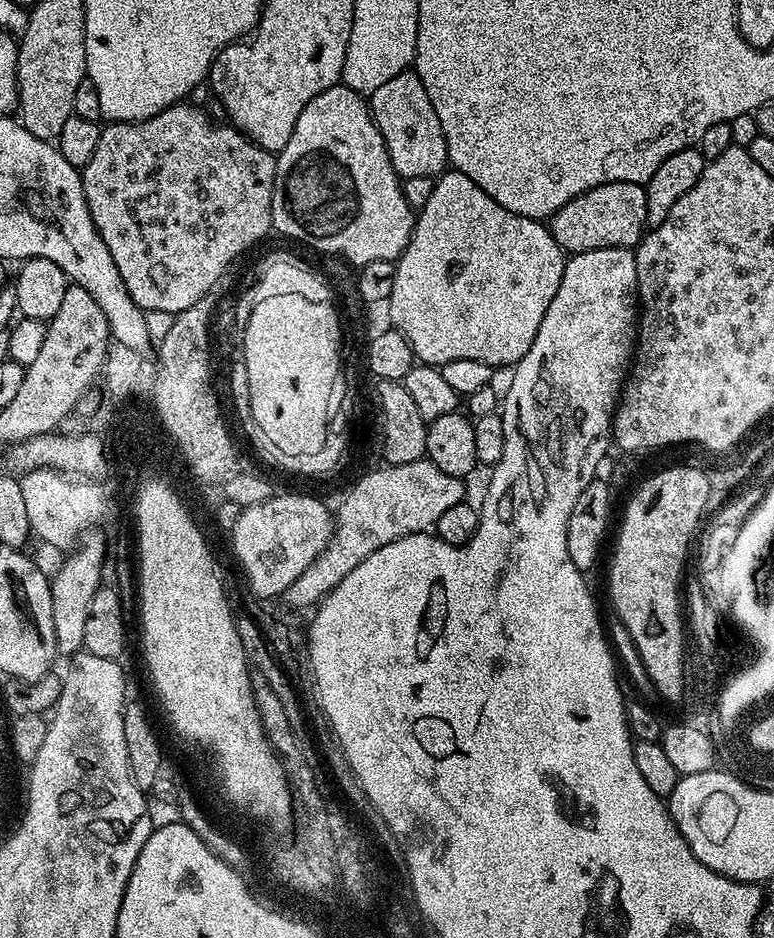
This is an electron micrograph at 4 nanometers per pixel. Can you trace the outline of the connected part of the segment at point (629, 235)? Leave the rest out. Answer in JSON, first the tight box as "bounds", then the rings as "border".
{"bounds":[550,182,648,254],"border":[[[610,182],[594,186],[594,190],[578,194],[578,198],[566,202],[562,210],[554,213],[550,218],[550,227],[554,242],[558,242],[558,246],[568,254],[599,248],[635,249],[648,228],[646,187],[634,182]]]}

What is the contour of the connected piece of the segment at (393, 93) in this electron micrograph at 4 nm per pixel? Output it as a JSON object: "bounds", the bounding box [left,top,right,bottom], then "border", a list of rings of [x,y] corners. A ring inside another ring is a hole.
{"bounds":[370,70,449,180],"border":[[[415,70],[394,74],[390,82],[378,86],[378,90],[370,93],[370,107],[374,122],[386,142],[386,150],[390,154],[394,170],[400,177],[404,180],[423,176],[436,178],[449,167],[446,134],[442,134],[442,122],[438,122],[438,114],[430,103],[430,97],[426,94],[426,86],[422,86],[422,78],[418,78]]]}

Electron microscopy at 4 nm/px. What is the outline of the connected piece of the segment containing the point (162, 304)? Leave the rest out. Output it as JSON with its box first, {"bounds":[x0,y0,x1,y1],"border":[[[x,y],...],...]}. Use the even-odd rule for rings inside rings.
{"bounds":[80,102,276,312],"border":[[[192,102],[172,104],[166,110],[154,114],[145,120],[137,120],[135,124],[117,124],[108,122],[100,129],[98,147],[90,162],[86,162],[80,174],[82,190],[86,194],[86,206],[90,210],[90,218],[110,250],[110,258],[114,258],[114,266],[122,276],[122,282],[128,285],[128,294],[137,306],[147,311],[181,312],[194,302],[198,302],[207,292],[213,291],[220,281],[225,279],[224,271],[247,250],[256,244],[272,227],[272,199],[274,198],[274,178],[276,177],[276,156],[248,139],[239,128],[231,123],[215,124],[206,113]]]}

